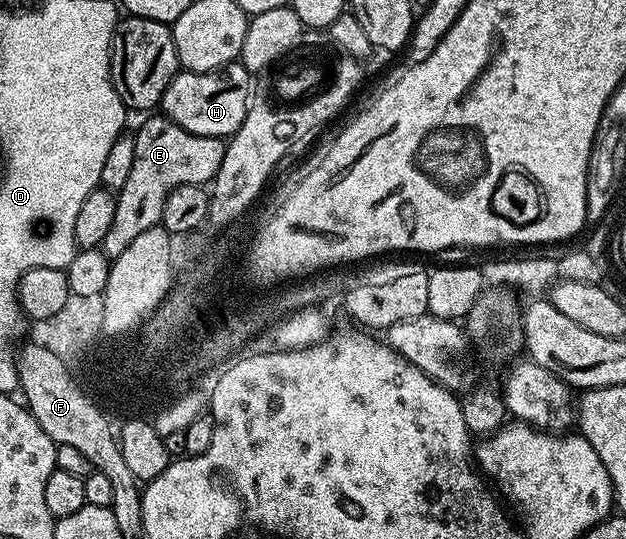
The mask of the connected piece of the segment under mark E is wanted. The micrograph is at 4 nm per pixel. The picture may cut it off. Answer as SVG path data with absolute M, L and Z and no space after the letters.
M165 115L150 117L138 133L133 134L136 143L136 159L132 163L132 175L128 175L128 183L117 190L116 219L108 235L104 235L104 243L100 246L107 257L113 259L140 235L140 231L148 231L148 227L159 224L164 211L164 199L176 187L181 185L201 185L213 182L216 171L224 159L226 141L220 137L197 137L184 127L180 127Z

